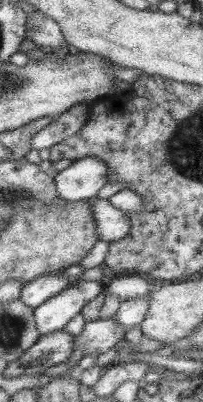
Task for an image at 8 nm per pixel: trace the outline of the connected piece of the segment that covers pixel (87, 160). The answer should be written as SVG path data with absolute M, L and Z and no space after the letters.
M84 156L53 175L58 196L68 202L93 199L108 182L106 164L98 158Z

